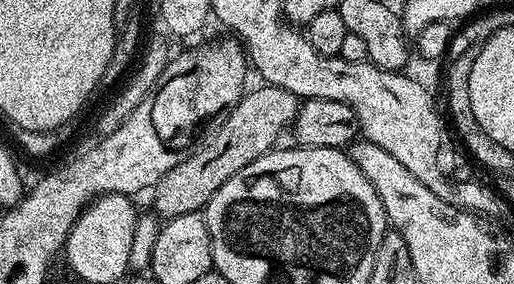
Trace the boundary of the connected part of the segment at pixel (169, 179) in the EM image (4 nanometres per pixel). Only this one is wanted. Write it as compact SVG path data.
M272 84L258 87L252 92L251 89L244 91L237 107L223 117L214 135L196 148L189 158L185 158L185 162L173 166L173 170L169 170L169 174L165 174L165 178L161 178L155 185L154 211L160 217L170 218L206 209L213 194L217 194L217 190L221 190L221 186L225 186L225 182L229 182L233 174L245 170L249 162L272 151L280 143L279 135L294 125L301 103L300 97Z

